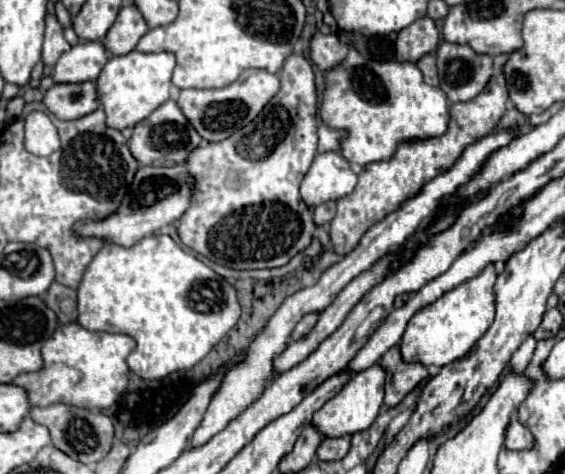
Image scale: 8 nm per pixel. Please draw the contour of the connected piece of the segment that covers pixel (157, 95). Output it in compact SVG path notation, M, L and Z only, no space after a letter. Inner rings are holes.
M132 50L124 56L112 56L96 80L98 96L106 112L106 124L124 130L134 128L138 122L148 118L160 104L170 98L170 78L174 66L176 58L170 52L142 54L138 50Z

